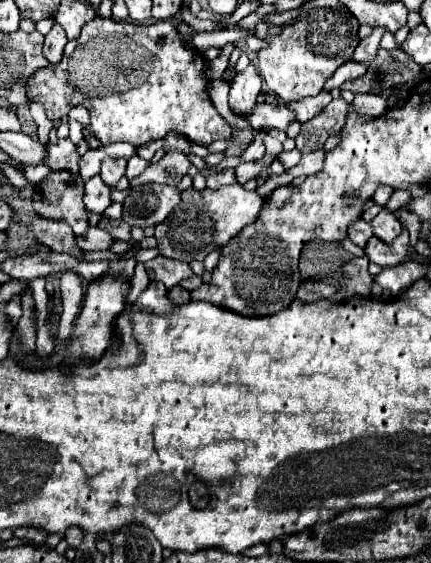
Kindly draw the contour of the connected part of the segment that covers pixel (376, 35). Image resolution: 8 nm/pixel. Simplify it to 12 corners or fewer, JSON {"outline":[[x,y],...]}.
{"outline":[[374,29],[354,51],[356,61],[372,61],[384,29]]}

